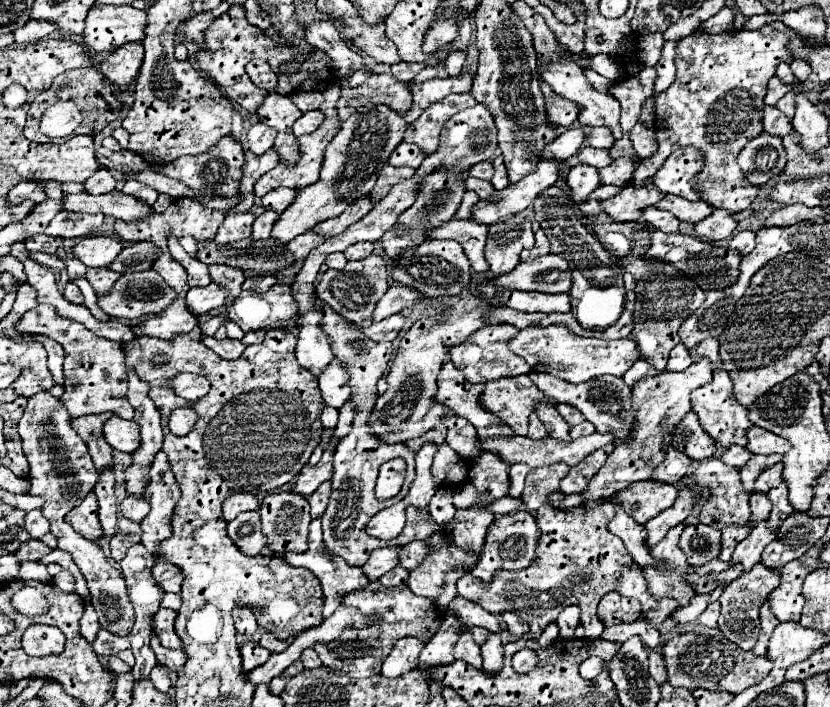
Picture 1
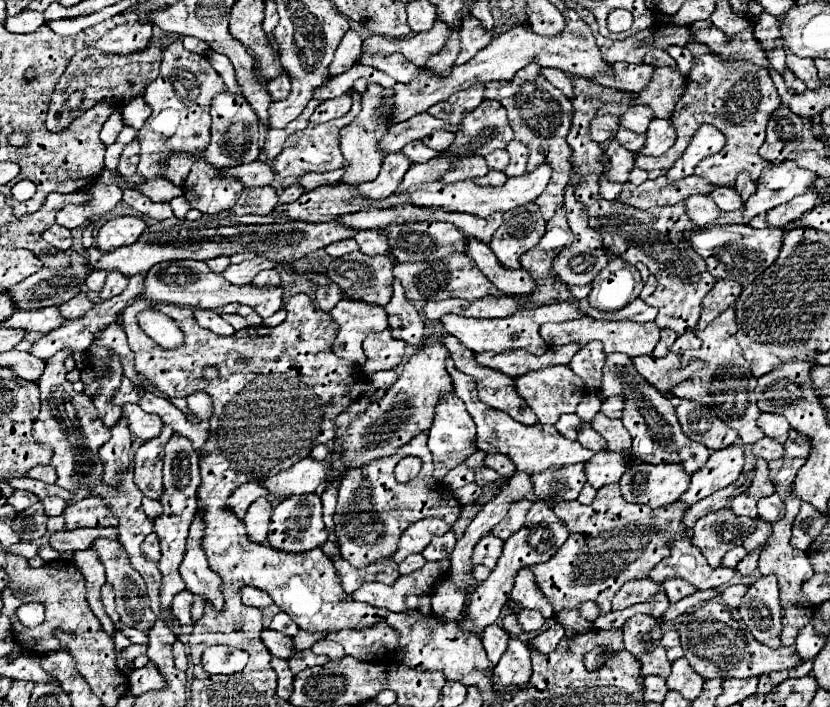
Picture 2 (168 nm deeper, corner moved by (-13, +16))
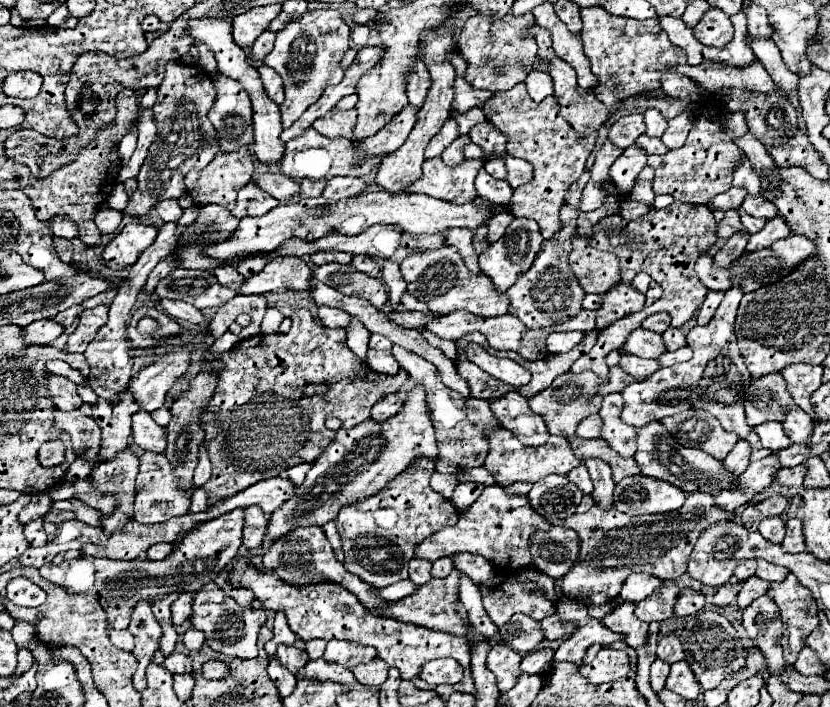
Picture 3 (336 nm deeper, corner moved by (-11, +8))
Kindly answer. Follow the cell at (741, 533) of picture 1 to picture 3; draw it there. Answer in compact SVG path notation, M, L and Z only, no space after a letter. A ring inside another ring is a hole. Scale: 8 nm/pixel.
M757 560L757 572L755 572L755 576L761 578L761 580L781 582L781 580L785 580L787 572L789 572L787 568L781 568L781 566L771 564L771 562L767 562L767 560Z

